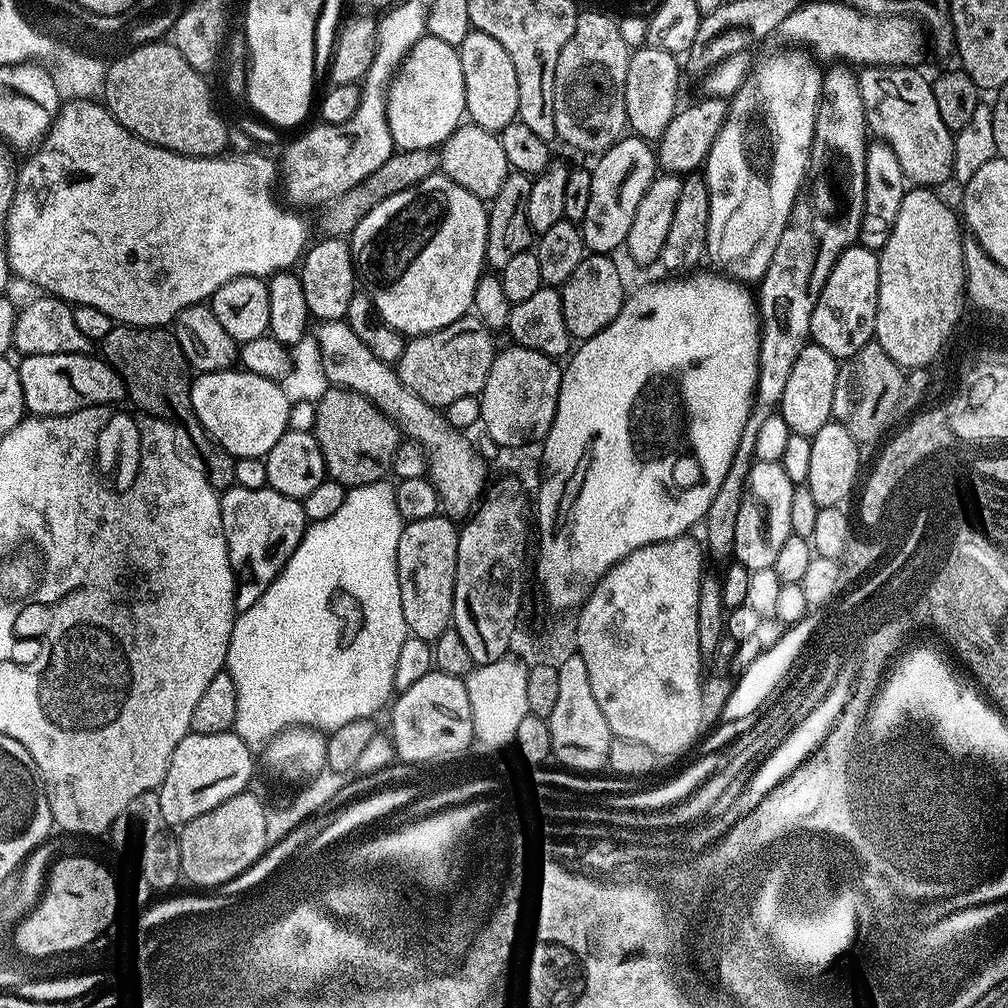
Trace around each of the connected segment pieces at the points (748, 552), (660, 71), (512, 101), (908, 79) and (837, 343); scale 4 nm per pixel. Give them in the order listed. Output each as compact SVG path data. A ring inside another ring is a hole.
M756 460L744 483L742 502L738 506L738 526L734 526L735 559L753 573L771 569L786 538L794 535L790 522L790 502L794 485L786 478L783 463Z
M641 46L629 55L628 65L626 66L626 82L624 83L624 101L626 102L626 114L628 115L628 128L631 129L635 135L639 136L641 140L647 140L649 142L659 141L660 135L666 130L666 126L670 126L670 122L674 117L676 117L678 111L678 103L676 104L676 99L680 96L680 66L682 70L682 64L680 64L675 55L661 48L653 48L651 46Z
M470 30L466 38L458 46L460 61L462 62L462 82L466 90L466 106L464 111L471 123L484 128L488 132L499 133L511 120L517 119L518 110L518 74L514 74L514 62L510 62L510 54L506 54L504 47L490 34Z
M868 66L859 73L862 106L866 114L868 131L877 141L888 144L902 166L905 181L916 186L937 186L953 179L954 134L942 122L938 105L934 103L934 90L929 77L919 76L912 66Z
M849 246L840 253L830 274L824 279L820 297L810 314L810 340L811 343L822 346L822 350L826 350L826 354L835 356L837 361L849 360L854 354L858 354L858 350L862 350L862 346L873 343L876 335L879 269L880 258L873 249L863 246Z

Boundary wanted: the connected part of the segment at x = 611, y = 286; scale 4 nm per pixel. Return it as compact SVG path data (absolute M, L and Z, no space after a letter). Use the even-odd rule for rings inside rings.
M608 254L585 255L574 274L570 274L570 278L559 289L562 318L573 341L583 342L597 336L602 329L610 326L610 322L614 322L614 318L618 318L622 310L626 299L624 280L612 259Z

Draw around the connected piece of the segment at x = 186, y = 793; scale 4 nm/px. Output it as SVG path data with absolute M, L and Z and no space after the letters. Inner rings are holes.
M235 731L222 734L192 732L182 738L170 758L166 778L158 789L165 825L183 826L198 818L198 814L214 810L214 806L226 802L226 798L234 798L234 794L245 791L252 776L252 762L254 766L253 749Z

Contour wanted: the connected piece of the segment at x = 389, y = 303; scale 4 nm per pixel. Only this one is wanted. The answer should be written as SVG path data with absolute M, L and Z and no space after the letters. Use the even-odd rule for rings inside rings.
M433 174L410 186L410 190L402 190L402 194L393 194L386 202L378 202L378 206L358 222L350 243L359 283L374 302L380 317L405 337L425 336L469 315L474 290L486 268L488 208L485 201L458 186L450 177Z

